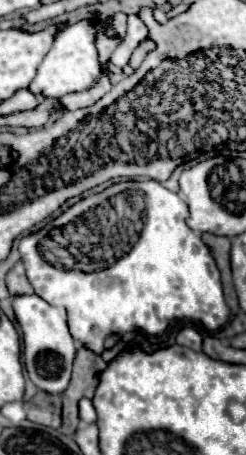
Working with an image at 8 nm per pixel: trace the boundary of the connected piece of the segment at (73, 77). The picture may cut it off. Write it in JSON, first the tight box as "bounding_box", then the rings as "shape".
{"bounding_box":[28,20,100,98],"shape":[[[80,20],[72,26],[68,26],[66,30],[62,30],[60,36],[54,40],[50,52],[38,66],[38,72],[36,72],[34,80],[30,82],[28,90],[36,96],[58,98],[68,92],[78,92],[78,90],[90,88],[100,74],[98,52],[94,46],[94,28],[96,28],[96,24],[90,24],[88,20]]]}

